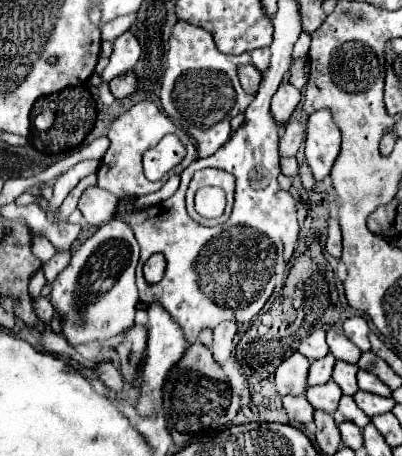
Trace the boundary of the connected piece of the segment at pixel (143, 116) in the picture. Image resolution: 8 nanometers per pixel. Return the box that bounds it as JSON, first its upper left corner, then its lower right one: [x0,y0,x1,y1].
[98,102,196,198]

